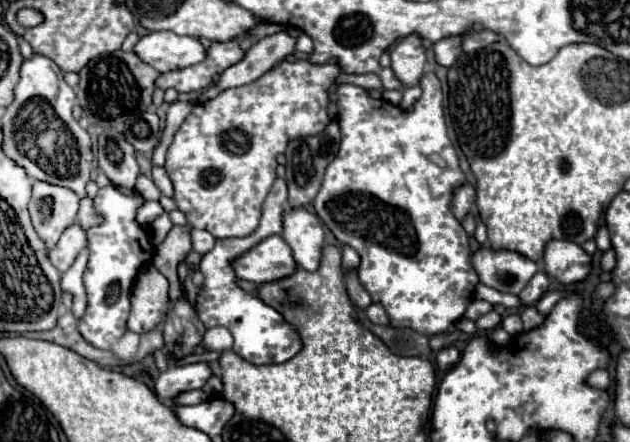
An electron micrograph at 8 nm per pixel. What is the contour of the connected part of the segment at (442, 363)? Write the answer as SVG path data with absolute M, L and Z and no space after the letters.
M443 347L439 353L437 353L437 367L441 371L449 371L457 365L459 361L459 351L455 347Z

